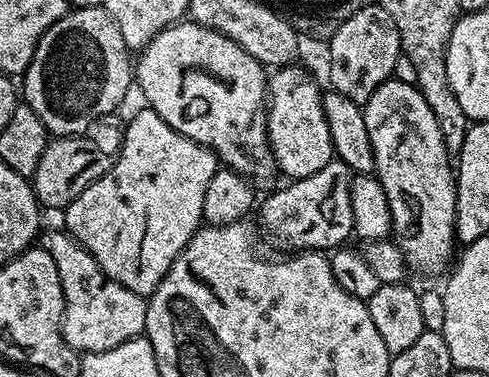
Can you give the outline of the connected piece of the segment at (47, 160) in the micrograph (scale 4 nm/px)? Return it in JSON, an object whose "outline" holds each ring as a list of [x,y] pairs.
{"outline":[[[118,113],[109,114],[106,118],[98,118],[88,130],[84,130],[81,134],[55,136],[48,141],[45,152],[41,152],[41,160],[37,160],[37,168],[33,175],[33,189],[36,198],[39,199],[40,207],[52,206],[53,209],[62,211],[70,202],[77,200],[77,196],[81,196],[81,192],[85,192],[85,188],[89,188],[93,180],[109,172],[109,168],[119,159],[119,152],[123,149],[125,122],[119,117]]]}

